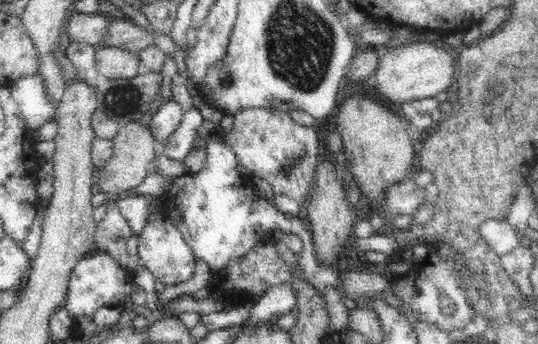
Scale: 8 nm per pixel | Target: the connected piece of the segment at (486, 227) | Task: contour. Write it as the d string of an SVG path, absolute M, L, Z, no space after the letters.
M494 219L484 220L478 228L487 244L500 256L521 245L514 230L515 228L507 220Z

